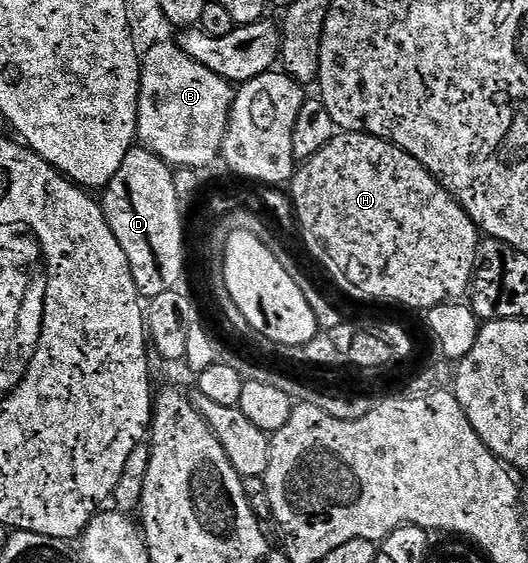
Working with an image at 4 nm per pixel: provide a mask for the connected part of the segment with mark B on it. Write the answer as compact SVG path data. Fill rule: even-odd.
M173 41L156 44L141 55L137 141L172 168L200 168L219 158L229 126L235 87L204 64L196 64Z

